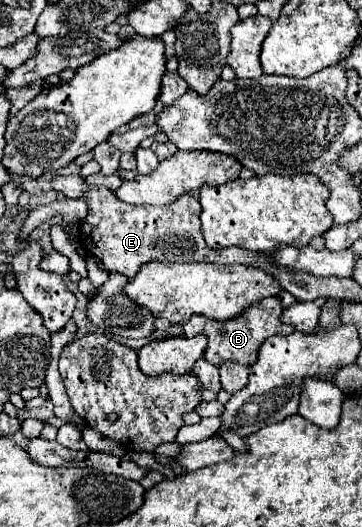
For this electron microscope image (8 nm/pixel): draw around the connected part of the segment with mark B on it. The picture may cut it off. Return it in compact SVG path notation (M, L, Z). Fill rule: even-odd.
M265 297L259 303L251 305L247 311L243 311L241 317L227 319L227 321L215 321L207 319L203 315L191 315L191 319L183 325L185 335L193 337L199 333L205 333L209 339L209 345L203 353L203 359L207 359L213 365L219 365L221 361L237 361L241 365L251 365L257 359L257 351L261 343L271 337L271 335L291 335L295 331L293 325L281 323L281 313L283 313L283 303L281 297Z

